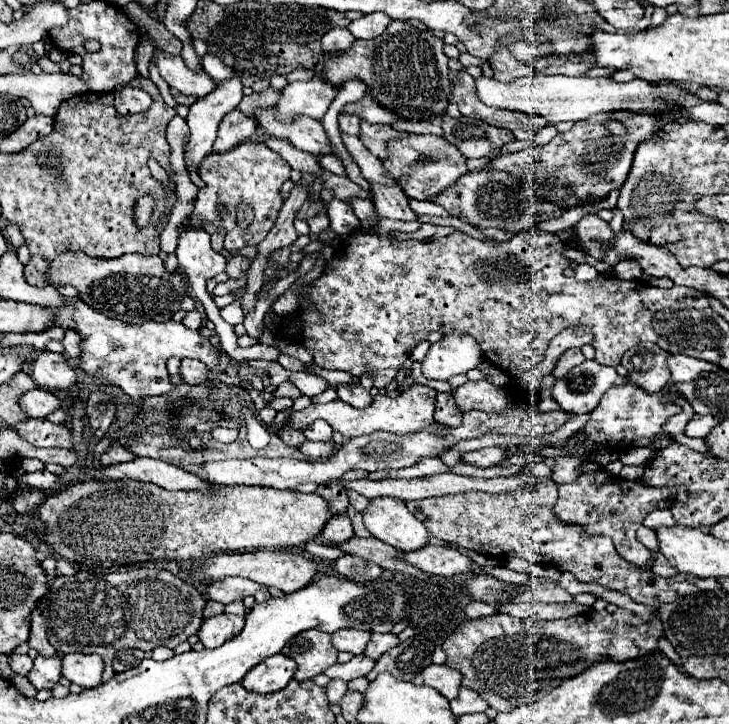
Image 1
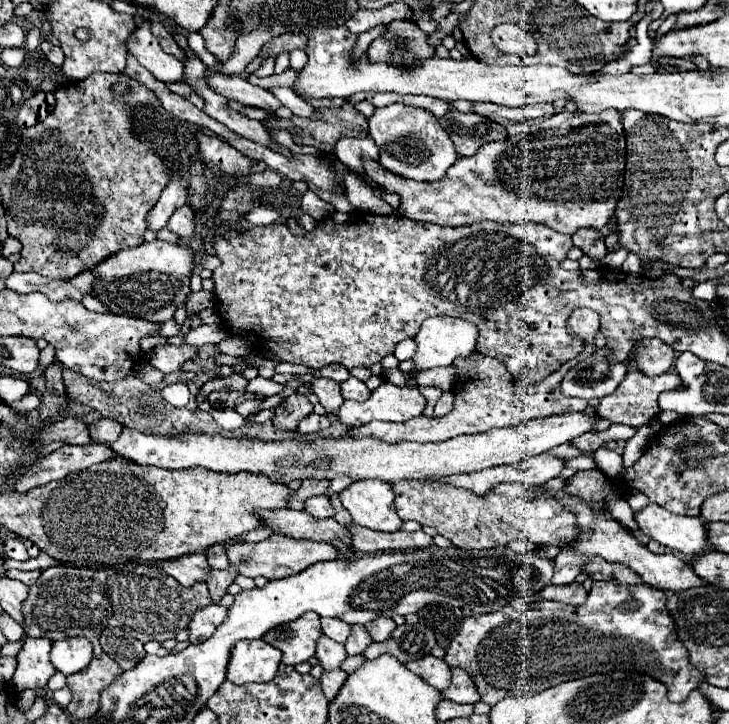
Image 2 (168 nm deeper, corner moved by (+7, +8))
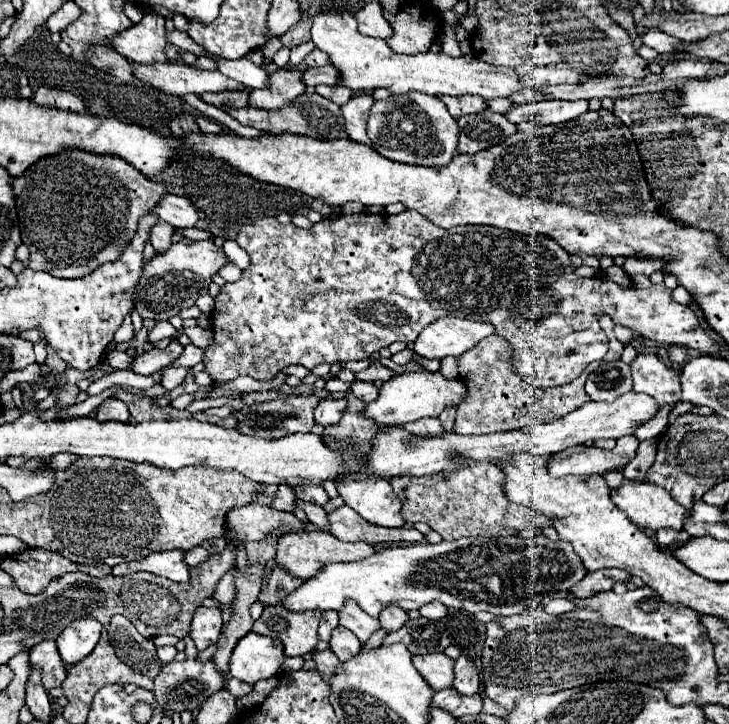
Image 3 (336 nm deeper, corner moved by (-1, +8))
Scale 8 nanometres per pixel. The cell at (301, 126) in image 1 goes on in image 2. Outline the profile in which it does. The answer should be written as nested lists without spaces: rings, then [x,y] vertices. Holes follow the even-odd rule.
[[[212,73],[212,89],[226,99],[234,99],[246,107],[264,109],[270,115],[276,115],[276,111],[282,107],[282,103],[270,91],[252,85],[242,77],[224,77],[220,73]]]

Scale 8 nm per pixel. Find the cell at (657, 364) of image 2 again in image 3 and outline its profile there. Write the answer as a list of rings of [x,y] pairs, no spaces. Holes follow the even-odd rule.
[[[678,345],[668,347],[668,355],[670,355],[672,363],[676,363],[676,365],[684,365],[684,363],[688,361],[688,351],[686,351],[686,347],[678,347]]]

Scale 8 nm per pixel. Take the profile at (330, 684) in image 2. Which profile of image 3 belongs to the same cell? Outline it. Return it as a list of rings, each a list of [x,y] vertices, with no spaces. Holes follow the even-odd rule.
[[[326,649],[326,651],[314,651],[312,653],[312,659],[316,663],[316,671],[320,673],[320,677],[326,683],[330,683],[332,673],[336,671],[336,665],[338,665],[338,657],[330,649]]]

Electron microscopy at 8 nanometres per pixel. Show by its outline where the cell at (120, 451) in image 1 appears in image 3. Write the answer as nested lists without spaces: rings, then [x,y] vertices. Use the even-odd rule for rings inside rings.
[[[106,399],[98,409],[96,409],[96,419],[100,421],[130,421],[128,407],[120,399]]]

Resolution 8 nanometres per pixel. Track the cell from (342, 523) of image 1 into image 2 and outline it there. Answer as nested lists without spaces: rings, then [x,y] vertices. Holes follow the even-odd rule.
[[[322,495],[322,497],[310,497],[306,501],[306,511],[312,517],[316,517],[316,519],[330,519],[336,513],[334,507],[330,505],[330,499],[326,495]]]

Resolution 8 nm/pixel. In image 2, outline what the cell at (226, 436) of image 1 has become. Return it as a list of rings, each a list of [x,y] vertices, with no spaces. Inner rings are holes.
[[[206,405],[206,411],[210,411],[212,417],[214,417],[214,421],[216,421],[222,429],[228,429],[228,431],[242,427],[244,421],[246,421],[240,413],[236,413],[236,411],[230,409],[230,407],[212,407],[212,405]]]

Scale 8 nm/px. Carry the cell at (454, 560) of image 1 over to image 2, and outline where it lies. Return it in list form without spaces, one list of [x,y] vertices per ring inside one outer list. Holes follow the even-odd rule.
[[[348,525],[352,533],[352,543],[362,553],[384,553],[384,551],[406,551],[406,549],[424,549],[434,545],[434,539],[424,531],[396,531],[396,533],[380,533],[360,525]]]

